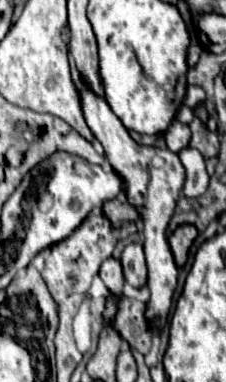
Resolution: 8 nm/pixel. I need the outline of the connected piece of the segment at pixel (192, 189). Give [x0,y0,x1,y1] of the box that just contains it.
[177,147,209,197]

